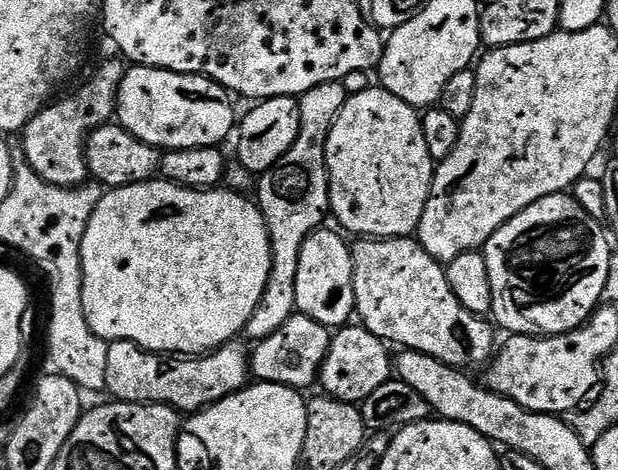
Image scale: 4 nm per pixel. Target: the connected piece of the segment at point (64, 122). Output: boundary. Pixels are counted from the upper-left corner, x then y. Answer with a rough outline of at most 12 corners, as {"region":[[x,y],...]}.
{"region":[[126,63],[26,124],[23,158],[43,180],[90,177],[85,143],[114,121]]}

